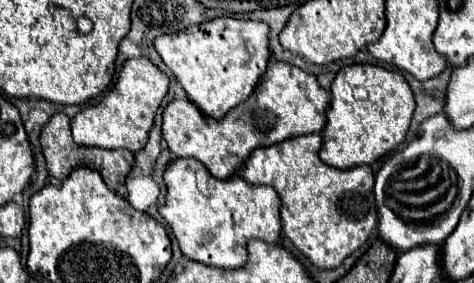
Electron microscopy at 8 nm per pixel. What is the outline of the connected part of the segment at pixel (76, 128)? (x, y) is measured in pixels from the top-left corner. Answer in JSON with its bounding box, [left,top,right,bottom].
[72,56,170,152]

